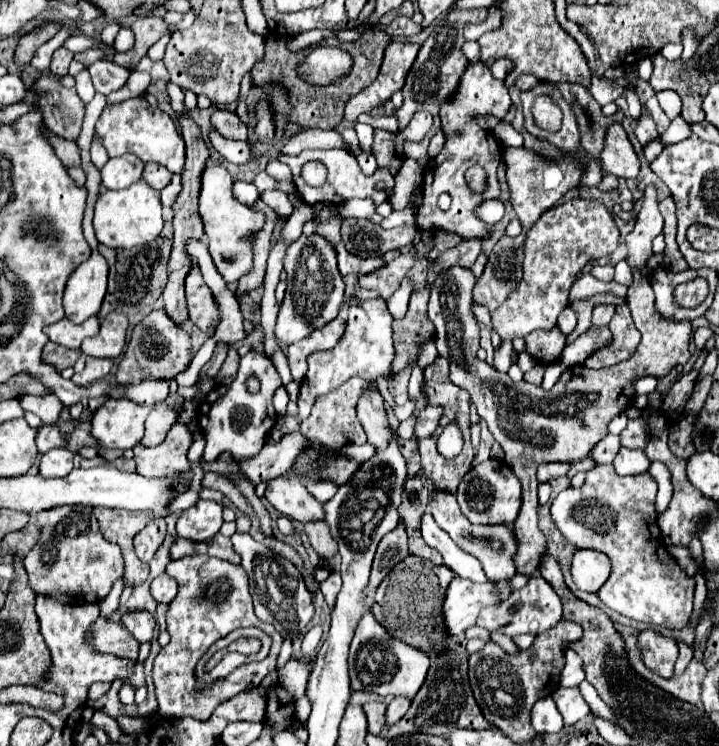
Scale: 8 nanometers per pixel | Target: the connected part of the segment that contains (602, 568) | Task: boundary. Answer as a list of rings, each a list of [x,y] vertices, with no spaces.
[[[577,549],[571,563],[571,575],[581,591],[599,591],[611,575],[609,557],[595,549]]]

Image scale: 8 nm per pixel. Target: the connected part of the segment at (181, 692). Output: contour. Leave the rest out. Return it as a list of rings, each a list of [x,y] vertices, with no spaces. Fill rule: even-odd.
[[[189,555],[175,561],[169,561],[167,575],[179,583],[179,593],[171,601],[167,611],[167,631],[171,635],[169,645],[165,645],[153,663],[153,681],[155,693],[159,699],[159,715],[163,719],[181,719],[192,717],[205,721],[217,709],[219,703],[227,701],[229,697],[237,695],[245,689],[255,689],[263,681],[263,677],[275,669],[275,659],[279,655],[283,637],[273,629],[257,619],[253,613],[249,583],[243,567],[233,565],[223,559],[213,559],[209,555]],[[239,627],[259,627],[271,639],[271,651],[261,663],[249,663],[240,666],[224,679],[213,681],[207,687],[197,687],[195,665],[207,653],[207,649],[219,641],[221,637],[229,635]]]

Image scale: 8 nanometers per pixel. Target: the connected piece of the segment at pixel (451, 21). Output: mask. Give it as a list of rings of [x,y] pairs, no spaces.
[[[471,9],[471,11],[453,11],[449,13],[441,25],[437,25],[431,35],[427,37],[427,41],[421,45],[419,55],[407,75],[407,81],[403,85],[403,105],[397,109],[397,121],[399,121],[399,131],[403,131],[407,127],[407,123],[411,121],[411,117],[421,111],[427,109],[433,117],[435,117],[435,129],[441,129],[441,119],[439,119],[439,107],[449,101],[449,97],[453,97],[453,89],[457,89],[457,81],[461,81],[461,73],[465,73],[465,65],[469,65],[469,59],[463,55],[463,25],[473,19],[475,23],[479,23],[481,19],[487,17],[487,9]]]

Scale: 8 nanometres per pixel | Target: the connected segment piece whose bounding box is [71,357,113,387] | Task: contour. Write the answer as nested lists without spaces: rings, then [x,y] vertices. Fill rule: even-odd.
[[[87,357],[87,365],[85,365],[85,369],[83,369],[81,373],[75,373],[75,375],[71,377],[71,381],[73,381],[75,385],[83,385],[83,387],[87,387],[87,385],[91,385],[93,381],[105,377],[105,375],[111,371],[111,367],[113,367],[113,361],[109,361],[109,359]]]

